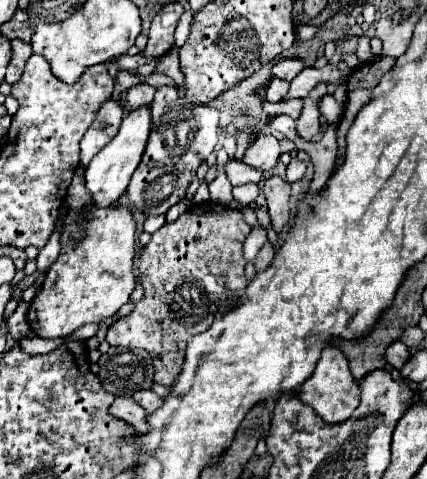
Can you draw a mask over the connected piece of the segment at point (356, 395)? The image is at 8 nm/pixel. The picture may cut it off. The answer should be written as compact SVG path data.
M334 345L324 347L314 375L302 385L302 389L298 391L298 397L300 401L308 403L326 423L342 423L352 417L354 409L360 405L360 389L348 369L348 359L338 347Z

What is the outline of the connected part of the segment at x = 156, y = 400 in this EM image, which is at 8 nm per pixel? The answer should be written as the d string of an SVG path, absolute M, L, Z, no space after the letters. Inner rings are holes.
M138 391L134 393L134 401L146 409L146 413L156 411L162 405L162 399L154 391Z

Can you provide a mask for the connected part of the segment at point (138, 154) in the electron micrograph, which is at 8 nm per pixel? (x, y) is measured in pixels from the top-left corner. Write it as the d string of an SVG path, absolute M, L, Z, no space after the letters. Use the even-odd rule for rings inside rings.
M140 107L138 111L128 113L120 125L118 135L110 141L110 145L106 145L90 161L90 165L86 169L86 187L88 187L88 193L90 193L92 203L96 207L108 207L108 205L116 203L118 197L126 191L128 181L142 159L142 153L144 153L144 147L146 147L146 141L150 135L150 123L152 121L150 121L150 109L148 107Z

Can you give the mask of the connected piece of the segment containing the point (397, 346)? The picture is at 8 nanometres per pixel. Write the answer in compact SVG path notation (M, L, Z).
M396 341L396 343L392 343L390 347L388 347L388 351L386 351L386 361L394 367L394 369L402 369L404 367L404 363L410 359L410 349L402 343L402 341Z

